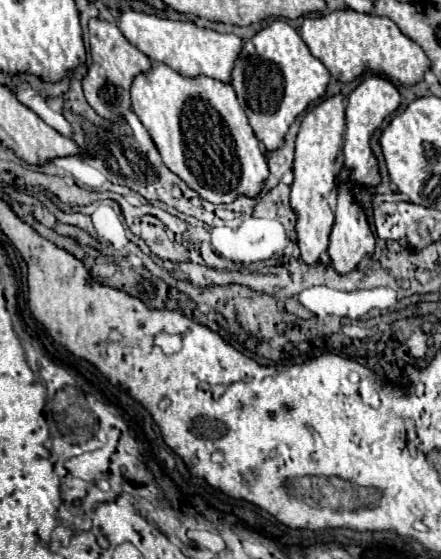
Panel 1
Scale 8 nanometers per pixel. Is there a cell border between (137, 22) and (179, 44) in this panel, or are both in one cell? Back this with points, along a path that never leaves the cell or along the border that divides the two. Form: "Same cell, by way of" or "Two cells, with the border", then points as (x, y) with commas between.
Same cell, by way of (158, 32)

